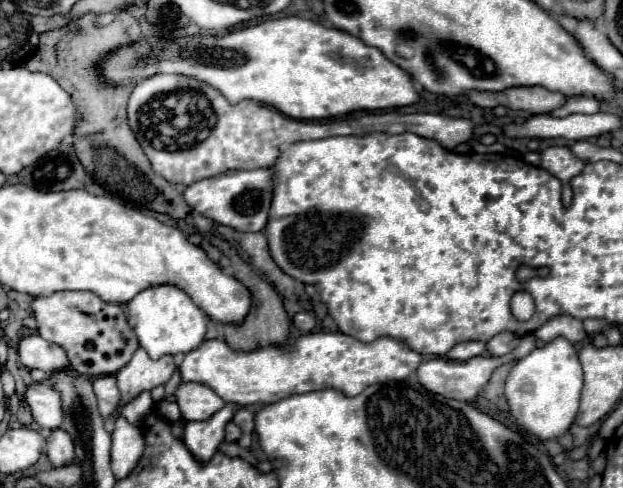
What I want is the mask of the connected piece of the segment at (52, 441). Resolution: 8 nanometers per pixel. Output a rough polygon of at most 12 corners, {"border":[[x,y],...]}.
{"border":[[62,429],[48,435],[46,455],[54,467],[74,461],[74,443]]}

